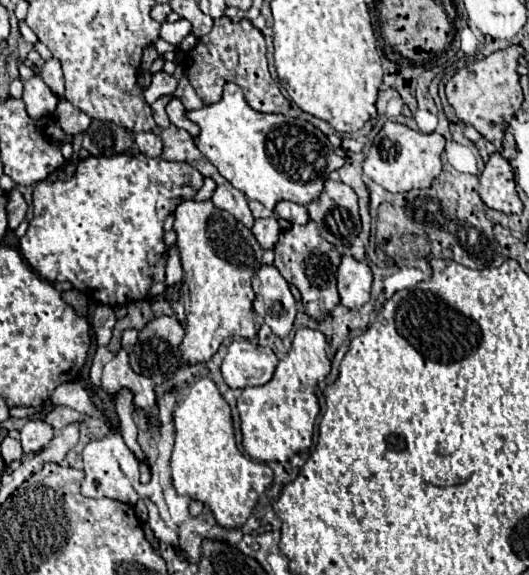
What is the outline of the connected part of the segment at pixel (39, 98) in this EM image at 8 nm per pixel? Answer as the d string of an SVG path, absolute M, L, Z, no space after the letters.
M32 76L30 80L24 80L24 104L30 118L42 118L54 114L58 98L48 90L40 76Z

